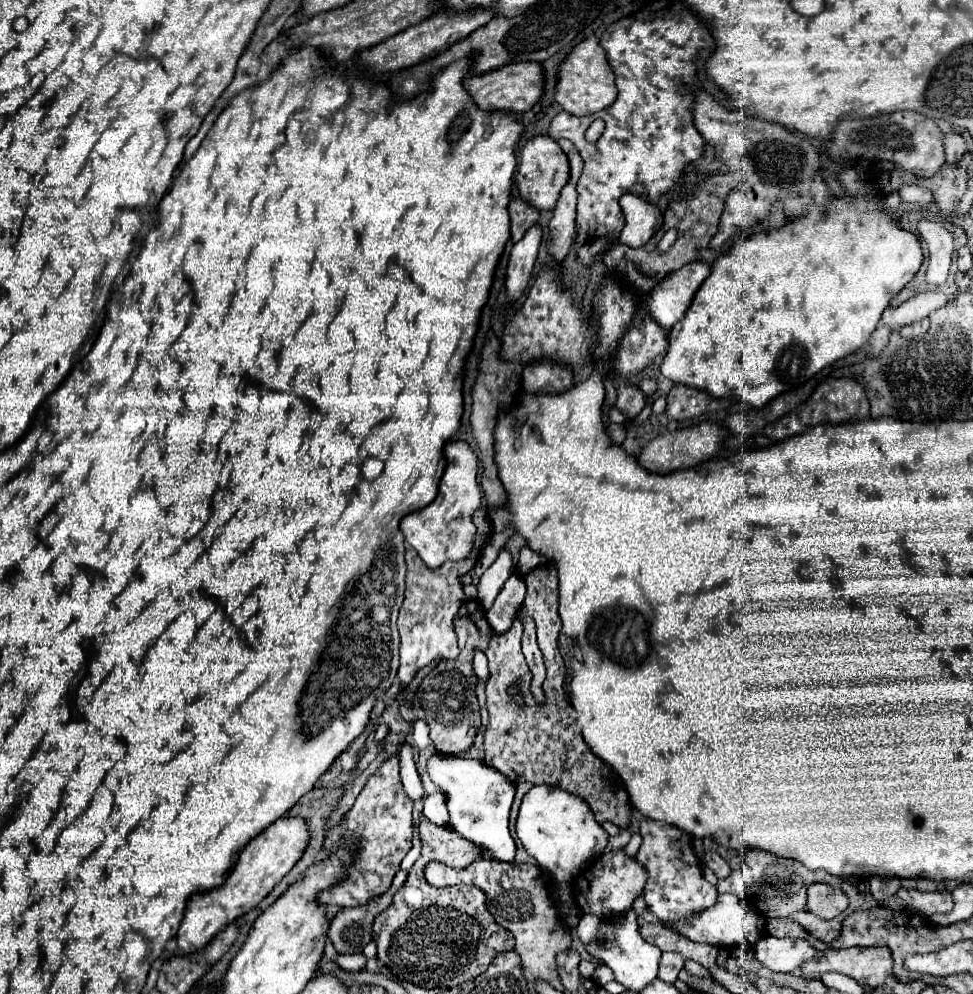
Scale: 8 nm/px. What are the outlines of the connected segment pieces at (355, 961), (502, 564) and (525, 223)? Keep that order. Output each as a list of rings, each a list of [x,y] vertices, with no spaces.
[[[337,955],[337,963],[339,963],[339,967],[343,971],[357,973],[357,971],[363,971],[365,969],[367,959],[363,955]]]
[[[507,549],[499,551],[497,559],[493,561],[493,565],[481,575],[479,585],[477,585],[477,601],[481,603],[483,611],[489,611],[495,597],[499,595],[499,591],[503,589],[505,581],[511,577],[511,573],[515,571],[513,567],[513,559],[511,553]]]
[[[521,197],[511,199],[509,215],[511,215],[511,241],[513,243],[523,239],[527,229],[539,221],[539,211],[535,207],[527,205]]]

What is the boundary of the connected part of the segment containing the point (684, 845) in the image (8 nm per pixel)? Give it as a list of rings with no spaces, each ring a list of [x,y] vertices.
[[[643,819],[641,821],[641,837],[643,843],[635,855],[635,859],[643,865],[647,871],[647,883],[645,883],[645,901],[649,909],[661,919],[674,923],[682,919],[687,919],[687,913],[697,913],[699,909],[707,905],[715,905],[715,895],[717,889],[715,885],[707,883],[701,873],[701,863],[693,851],[691,845],[691,835],[653,821],[653,819]]]

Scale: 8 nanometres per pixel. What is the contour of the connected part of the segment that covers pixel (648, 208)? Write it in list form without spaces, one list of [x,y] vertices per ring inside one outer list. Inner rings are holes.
[[[623,195],[621,207],[625,213],[625,229],[621,231],[619,241],[623,245],[633,249],[643,247],[663,225],[661,211],[655,205],[641,201],[637,195]]]

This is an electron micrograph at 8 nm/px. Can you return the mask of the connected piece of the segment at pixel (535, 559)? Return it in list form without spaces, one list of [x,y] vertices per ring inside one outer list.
[[[525,545],[520,550],[520,557],[516,568],[520,575],[525,575],[527,571],[531,571],[531,569],[535,569],[537,565],[541,565],[543,563],[543,555],[541,553],[537,553],[537,551],[533,551],[529,546]]]

